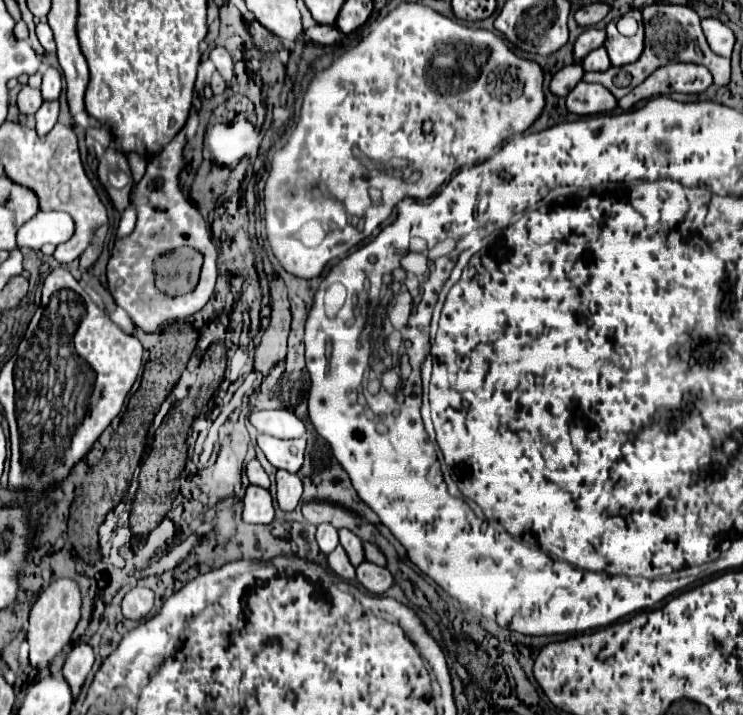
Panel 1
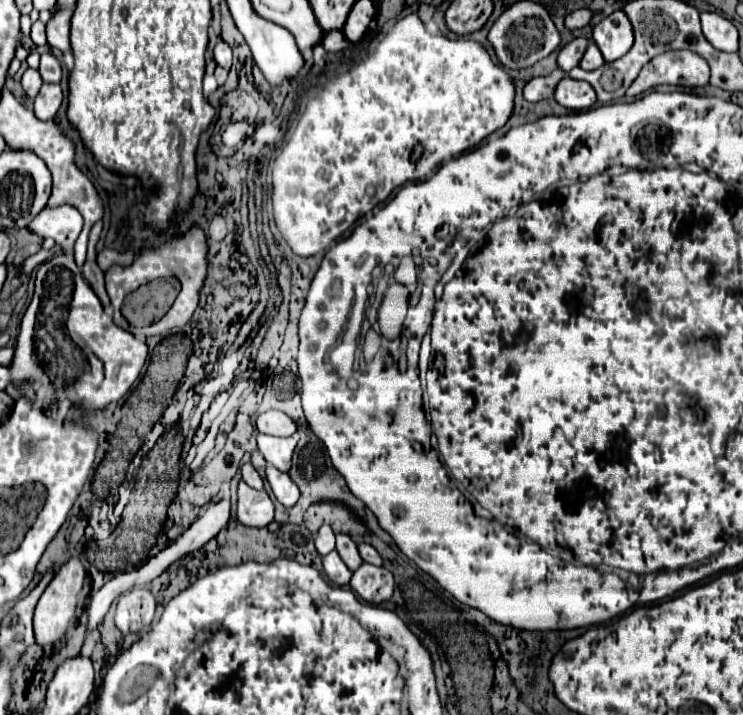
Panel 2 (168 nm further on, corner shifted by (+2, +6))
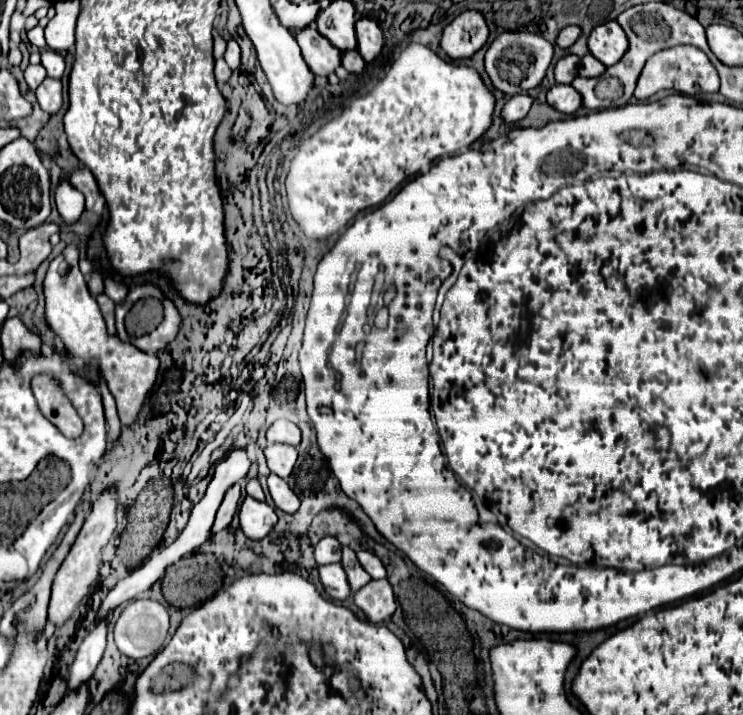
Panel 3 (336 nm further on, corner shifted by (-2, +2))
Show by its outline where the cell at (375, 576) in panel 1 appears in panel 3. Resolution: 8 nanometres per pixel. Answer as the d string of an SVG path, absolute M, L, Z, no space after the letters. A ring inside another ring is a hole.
M387 578L383 580L371 580L359 592L353 592L353 602L367 614L371 622L383 622L389 620L397 608L393 588Z

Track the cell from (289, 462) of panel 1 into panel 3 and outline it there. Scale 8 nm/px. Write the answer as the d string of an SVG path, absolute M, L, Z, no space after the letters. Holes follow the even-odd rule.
M267 444L265 446L265 458L269 464L269 470L281 478L287 478L297 462L297 448L291 444Z

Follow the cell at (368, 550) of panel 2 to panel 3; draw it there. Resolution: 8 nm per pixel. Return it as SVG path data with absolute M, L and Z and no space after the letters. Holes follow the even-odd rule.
M361 550L361 552L357 552L357 558L359 558L361 566L369 572L371 578L385 578L385 566L373 552Z

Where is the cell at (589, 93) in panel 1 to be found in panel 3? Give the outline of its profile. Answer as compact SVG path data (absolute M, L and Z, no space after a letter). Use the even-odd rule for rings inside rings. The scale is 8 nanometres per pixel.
M555 84L547 92L547 102L549 102L549 106L553 106L555 110L559 110L563 114L575 114L577 110L583 108L579 92L575 92L575 88L563 86L563 84Z

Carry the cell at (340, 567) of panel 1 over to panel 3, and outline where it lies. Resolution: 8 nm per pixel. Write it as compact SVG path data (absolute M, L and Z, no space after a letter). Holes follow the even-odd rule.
M339 562L319 566L319 576L325 592L335 600L347 600L351 596L351 588L347 584L347 574Z

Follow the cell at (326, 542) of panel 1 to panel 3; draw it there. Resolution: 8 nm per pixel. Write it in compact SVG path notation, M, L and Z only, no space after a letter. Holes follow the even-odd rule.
M325 536L315 546L315 560L317 564L331 564L341 560L341 544L333 536Z

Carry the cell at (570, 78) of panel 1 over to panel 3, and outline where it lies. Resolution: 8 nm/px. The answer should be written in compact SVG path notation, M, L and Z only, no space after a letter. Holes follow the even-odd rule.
M515 94L503 108L503 118L507 122L517 122L527 116L529 108L533 106L533 98L529 94Z

